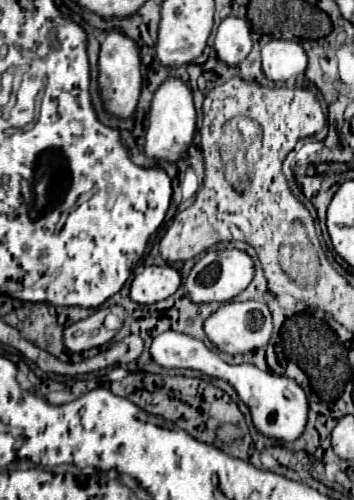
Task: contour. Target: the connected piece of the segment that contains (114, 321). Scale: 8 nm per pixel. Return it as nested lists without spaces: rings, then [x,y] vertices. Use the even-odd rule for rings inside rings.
[[[122,307],[100,309],[90,317],[64,329],[64,347],[72,353],[82,353],[92,347],[102,347],[118,333],[122,319],[124,319]],[[104,321],[108,321],[108,325]]]

